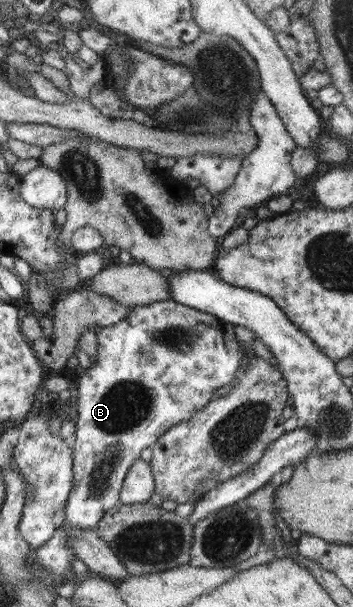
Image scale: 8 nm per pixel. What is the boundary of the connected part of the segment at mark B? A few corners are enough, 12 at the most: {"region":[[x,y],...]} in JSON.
{"region":[[173,300],[101,327],[77,386],[73,486],[33,568],[120,503],[143,449],[251,353]]}

